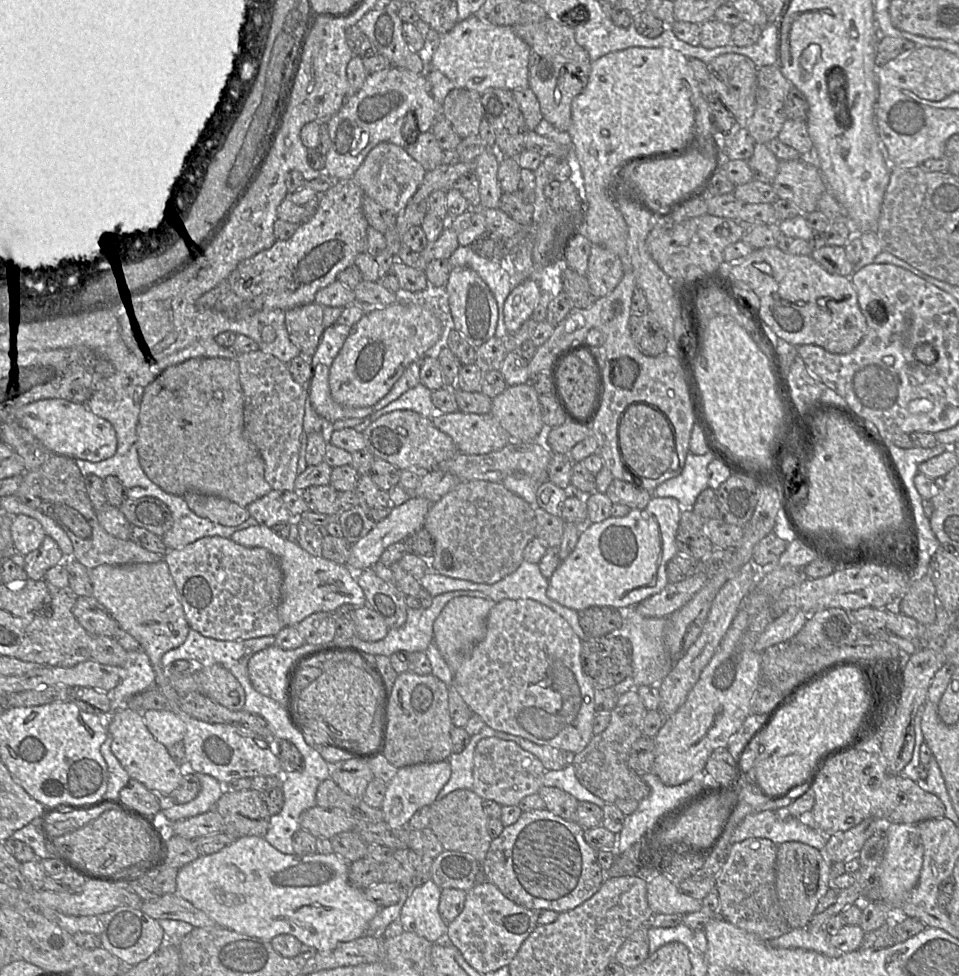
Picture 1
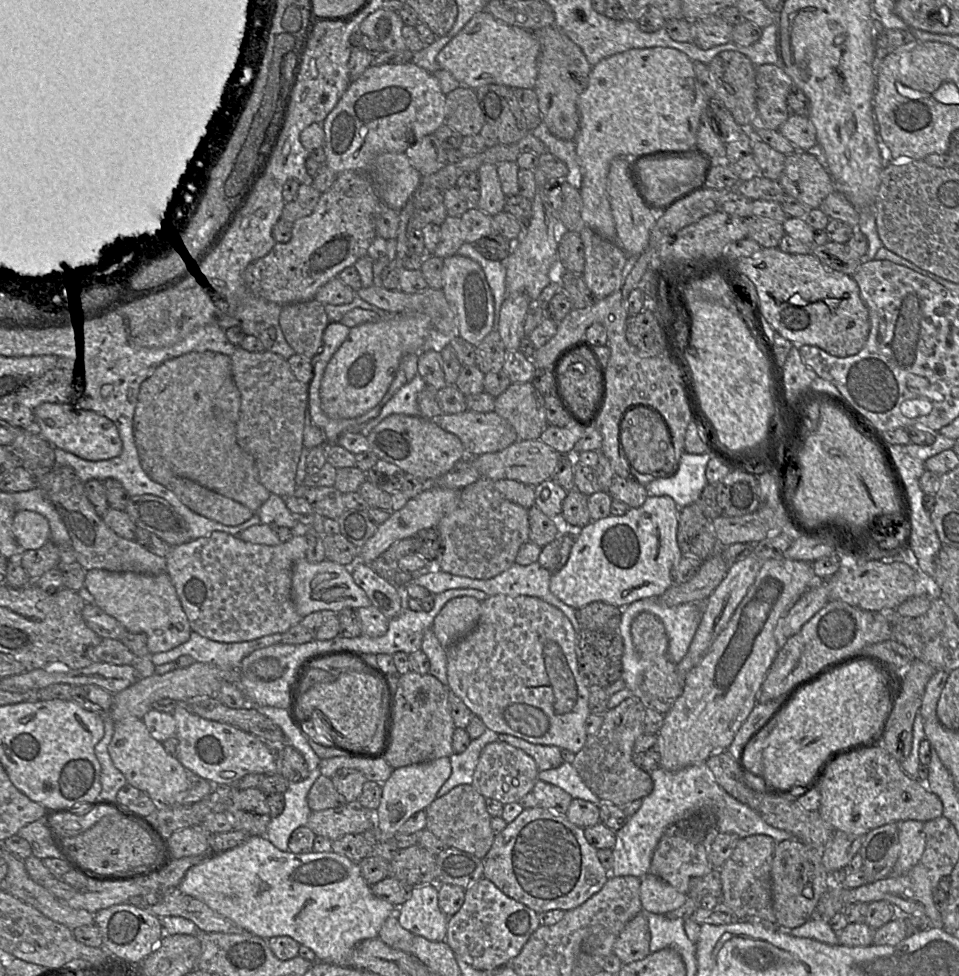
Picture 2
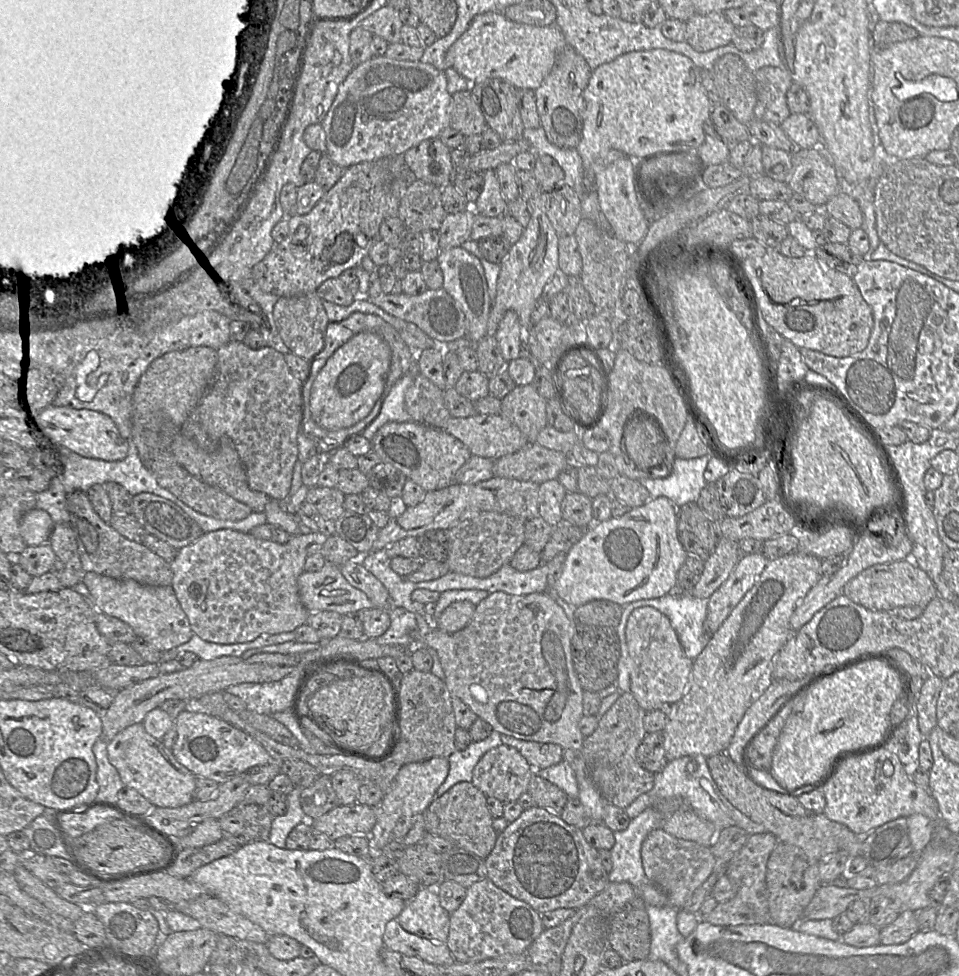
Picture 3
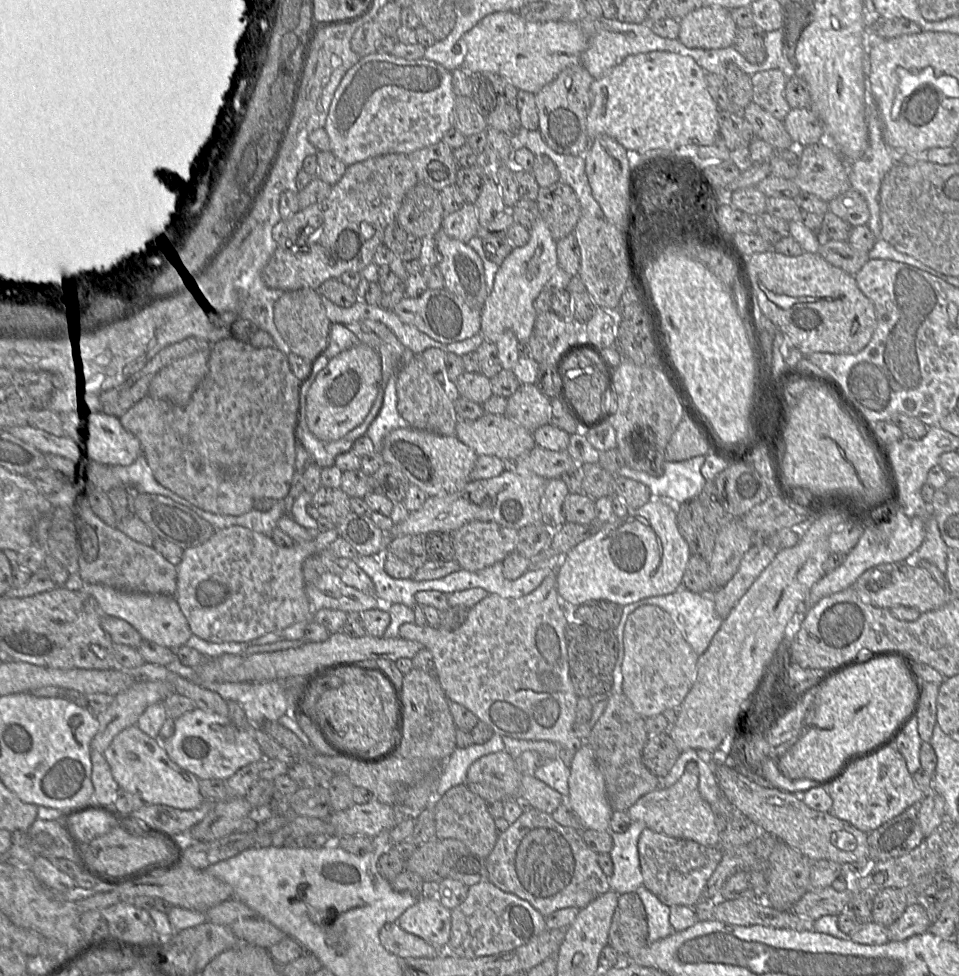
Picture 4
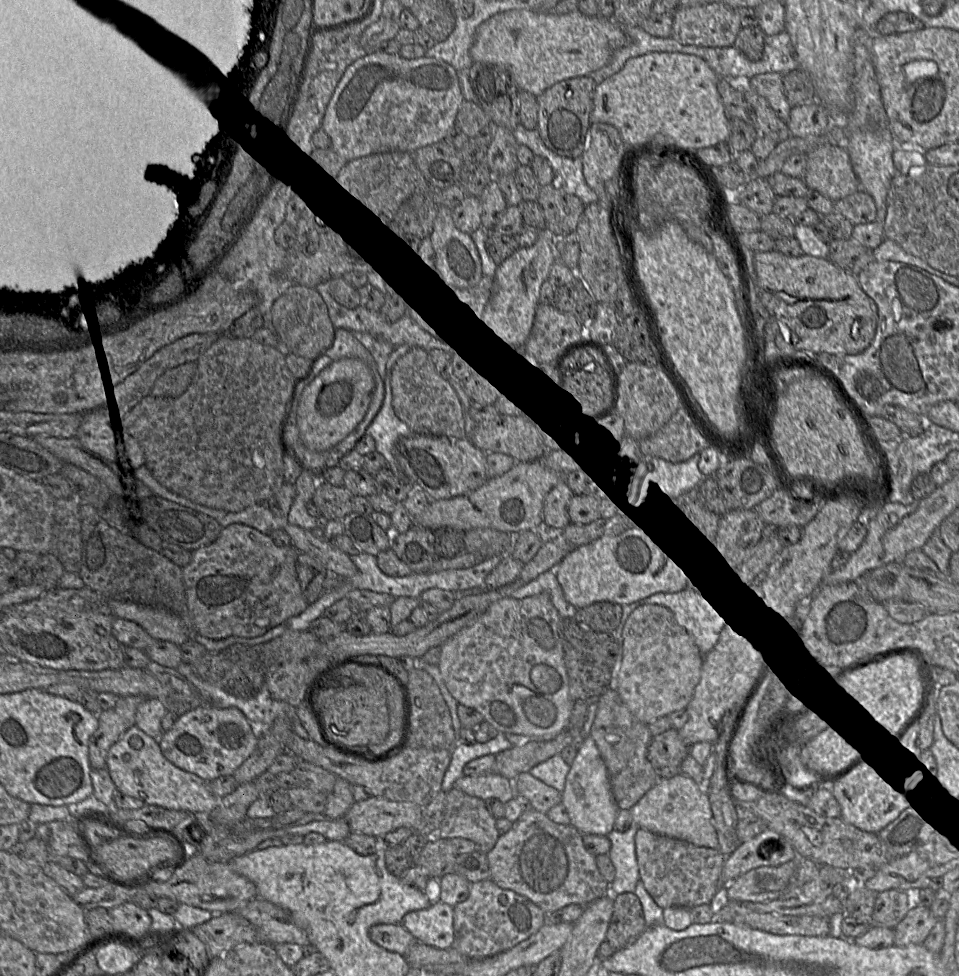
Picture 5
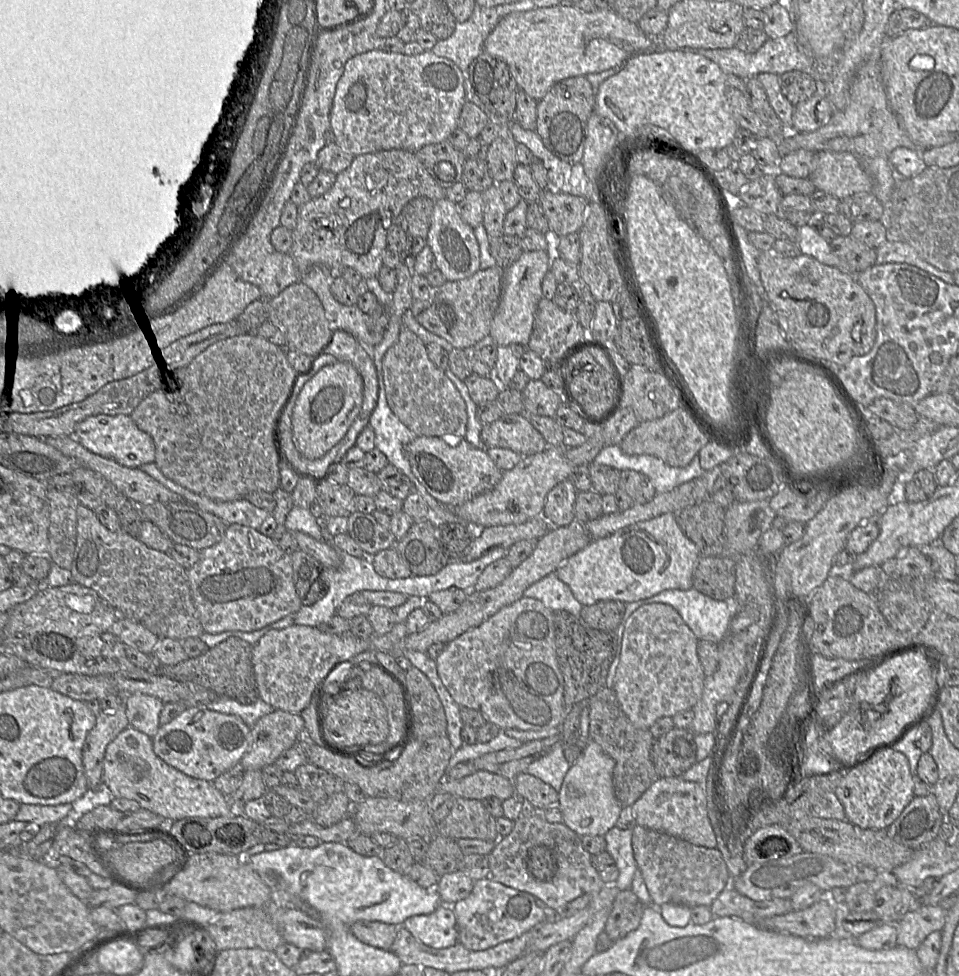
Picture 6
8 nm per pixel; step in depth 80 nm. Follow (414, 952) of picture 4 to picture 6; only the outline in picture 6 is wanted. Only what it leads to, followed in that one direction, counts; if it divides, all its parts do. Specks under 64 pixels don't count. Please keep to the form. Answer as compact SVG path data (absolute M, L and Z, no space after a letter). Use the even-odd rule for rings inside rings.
M356 921L351 926L352 934L361 942L382 950L391 950L398 926L380 921Z

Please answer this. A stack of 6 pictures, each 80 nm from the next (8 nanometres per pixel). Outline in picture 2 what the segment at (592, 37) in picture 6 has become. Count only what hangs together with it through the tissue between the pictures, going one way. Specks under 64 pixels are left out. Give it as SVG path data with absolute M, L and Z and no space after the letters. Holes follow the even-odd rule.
M481 11L438 53L437 64L439 69L450 72L461 86L474 90L486 84L534 89L540 51L540 43L533 32L510 26Z

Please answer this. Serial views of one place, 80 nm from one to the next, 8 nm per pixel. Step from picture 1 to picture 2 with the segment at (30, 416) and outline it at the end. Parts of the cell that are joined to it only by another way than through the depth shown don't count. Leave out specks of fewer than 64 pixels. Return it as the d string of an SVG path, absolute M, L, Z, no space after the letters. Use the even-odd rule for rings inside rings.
M46 402L34 413L34 429L54 448L59 448L88 461L104 461L118 457L122 441L114 423L105 416L66 402Z

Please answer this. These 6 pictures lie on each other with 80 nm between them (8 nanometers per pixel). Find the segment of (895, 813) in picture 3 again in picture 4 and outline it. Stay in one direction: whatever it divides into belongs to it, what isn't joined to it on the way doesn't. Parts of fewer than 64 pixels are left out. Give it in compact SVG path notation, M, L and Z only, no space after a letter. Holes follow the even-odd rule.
M895 746L851 762L843 775L826 790L833 800L830 813L864 833L872 832L908 807L917 806L925 797L909 773L904 757Z

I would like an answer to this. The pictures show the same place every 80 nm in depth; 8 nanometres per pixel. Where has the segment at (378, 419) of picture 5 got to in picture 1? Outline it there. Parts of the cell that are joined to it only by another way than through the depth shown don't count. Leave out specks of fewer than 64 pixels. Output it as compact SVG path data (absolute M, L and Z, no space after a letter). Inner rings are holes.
M419 383L415 387L409 389L403 393L399 398L390 402L382 409L364 417L355 418L363 419L363 423L357 425L354 429L357 432L362 433L368 425L379 419L381 416L390 413L395 410L412 410L426 418L432 418L436 412L436 408L431 400L432 391L428 389L422 383Z

